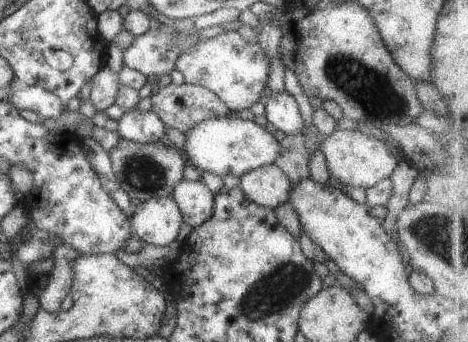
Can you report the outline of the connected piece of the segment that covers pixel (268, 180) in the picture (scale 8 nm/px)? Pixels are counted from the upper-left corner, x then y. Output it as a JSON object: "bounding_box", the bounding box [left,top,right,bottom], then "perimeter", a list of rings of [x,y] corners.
{"bounding_box":[239,163,290,209],"perimeter":[[[274,163],[263,165],[239,176],[243,195],[262,207],[274,209],[290,197],[290,178]]]}

